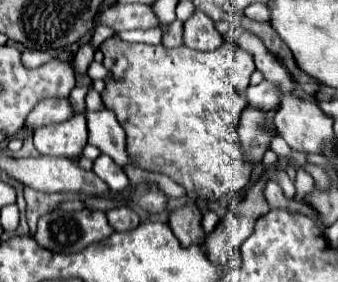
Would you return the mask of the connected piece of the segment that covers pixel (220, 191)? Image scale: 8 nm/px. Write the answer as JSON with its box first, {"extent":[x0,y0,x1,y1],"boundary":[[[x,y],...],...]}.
{"extent":[99,36,255,202],"boundary":[[[113,36],[113,38],[107,38],[99,50],[103,52],[103,66],[107,68],[109,72],[109,78],[105,80],[105,90],[101,92],[101,100],[105,104],[107,110],[115,112],[119,124],[123,124],[123,130],[125,130],[125,136],[127,136],[127,150],[129,150],[129,156],[131,156],[131,162],[137,166],[137,168],[143,168],[143,170],[149,170],[149,172],[161,172],[165,176],[169,176],[171,180],[175,180],[177,184],[181,184],[187,194],[193,196],[193,202],[197,198],[201,200],[217,200],[221,196],[225,196],[227,192],[239,192],[243,186],[247,186],[249,178],[251,178],[251,172],[255,168],[255,164],[249,160],[247,152],[243,150],[241,146],[241,140],[239,140],[239,134],[237,134],[237,128],[239,128],[239,120],[241,120],[241,112],[249,106],[247,104],[247,86],[249,86],[249,78],[255,70],[255,62],[253,62],[253,56],[249,52],[245,52],[243,48],[239,46],[233,46],[233,44],[223,44],[219,46],[217,50],[213,52],[195,52],[187,46],[179,46],[179,48],[165,48],[165,46],[149,46],[149,44],[127,44],[123,42],[119,36]]]}

